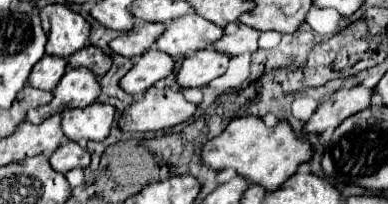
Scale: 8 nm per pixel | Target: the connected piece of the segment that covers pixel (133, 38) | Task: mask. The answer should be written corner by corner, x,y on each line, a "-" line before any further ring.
141,22
135,28
131,28
127,34
121,34
119,38
111,40
111,50
127,56
127,58
139,58
143,52
147,52
157,38
165,32
165,24
147,24

